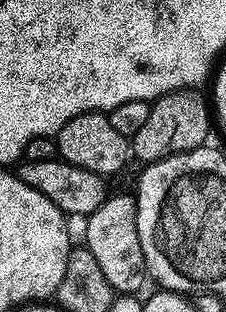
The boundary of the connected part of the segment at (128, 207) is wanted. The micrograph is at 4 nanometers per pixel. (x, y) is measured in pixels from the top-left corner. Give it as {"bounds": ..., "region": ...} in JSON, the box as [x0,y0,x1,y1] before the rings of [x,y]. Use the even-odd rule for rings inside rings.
{"bounds":[84,192,147,295],"region":[[[114,192],[106,197],[99,208],[84,218],[85,241],[84,248],[95,255],[103,275],[107,275],[107,283],[118,294],[133,295],[138,292],[144,281],[147,281],[145,256],[143,247],[139,243],[139,227],[137,226],[137,199],[136,196]]]}

